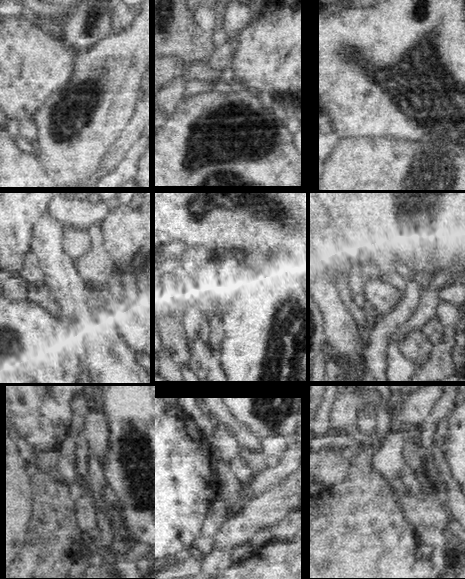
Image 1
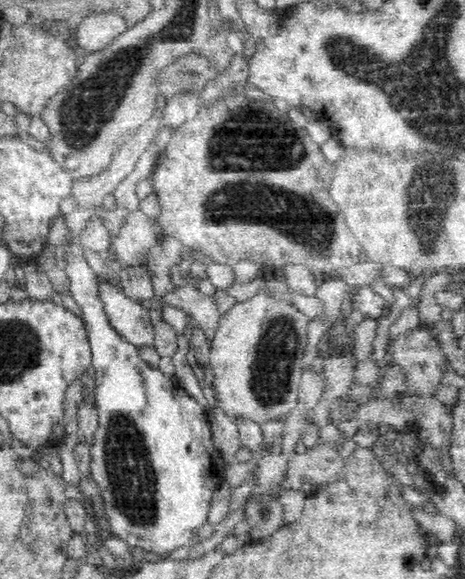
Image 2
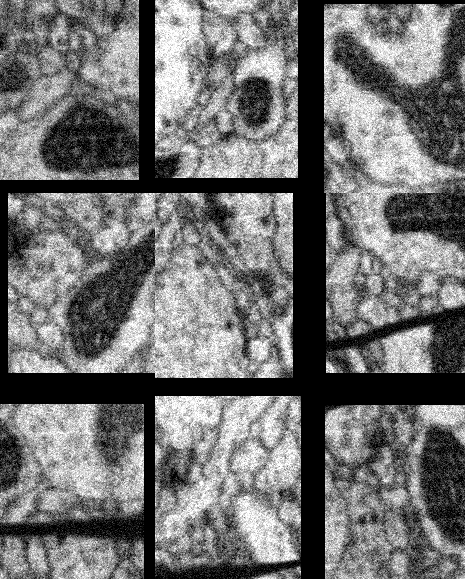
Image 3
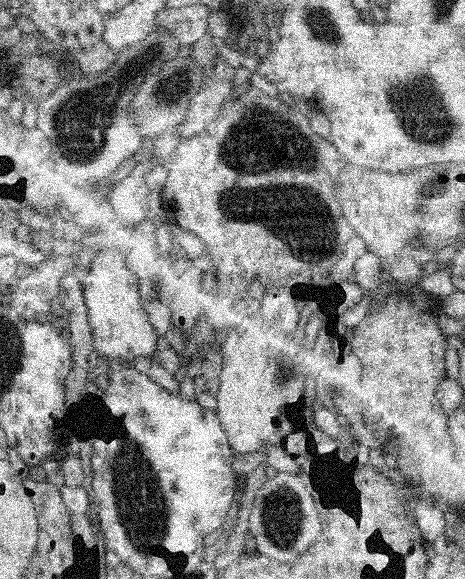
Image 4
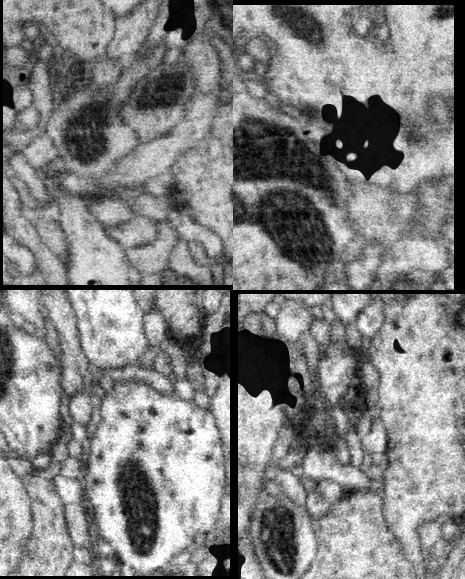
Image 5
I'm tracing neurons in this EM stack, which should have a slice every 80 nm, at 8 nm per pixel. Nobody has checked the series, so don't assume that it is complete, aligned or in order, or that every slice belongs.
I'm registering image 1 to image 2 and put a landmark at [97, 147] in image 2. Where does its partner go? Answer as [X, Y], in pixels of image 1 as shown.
[84, 151]

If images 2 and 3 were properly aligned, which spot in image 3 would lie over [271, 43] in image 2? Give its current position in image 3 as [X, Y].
[103, 36]

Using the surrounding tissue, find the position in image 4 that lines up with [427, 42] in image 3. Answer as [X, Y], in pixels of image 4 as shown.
[402, 25]

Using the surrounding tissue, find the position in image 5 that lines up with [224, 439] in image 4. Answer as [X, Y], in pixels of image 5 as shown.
[218, 436]

